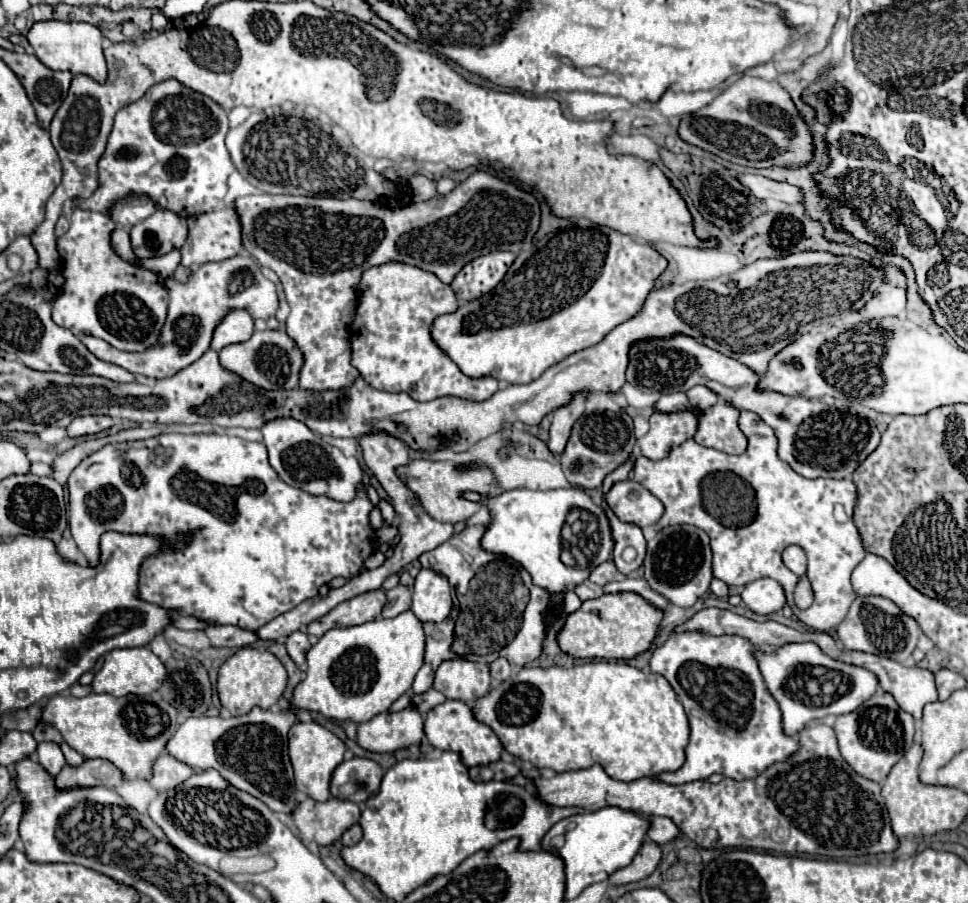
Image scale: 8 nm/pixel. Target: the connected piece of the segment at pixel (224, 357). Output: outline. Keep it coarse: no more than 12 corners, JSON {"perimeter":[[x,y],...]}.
{"perimeter":[[281,329],[219,351],[227,371],[267,391],[295,389],[303,355]]}

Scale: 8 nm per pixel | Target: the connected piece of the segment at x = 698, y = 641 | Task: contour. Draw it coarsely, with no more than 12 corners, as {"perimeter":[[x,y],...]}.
{"perimeter":[[677,633],[651,671],[685,707],[669,785],[757,777],[799,747],[755,647]]}

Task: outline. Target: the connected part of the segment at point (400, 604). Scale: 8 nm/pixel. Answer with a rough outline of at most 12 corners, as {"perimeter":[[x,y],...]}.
{"perimeter":[[403,585],[387,591],[381,617],[409,609],[411,591]]}

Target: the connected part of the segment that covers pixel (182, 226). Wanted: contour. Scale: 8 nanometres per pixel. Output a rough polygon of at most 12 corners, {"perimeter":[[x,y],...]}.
{"perimeter":[[157,209],[133,225],[139,259],[181,249],[187,219]]}

